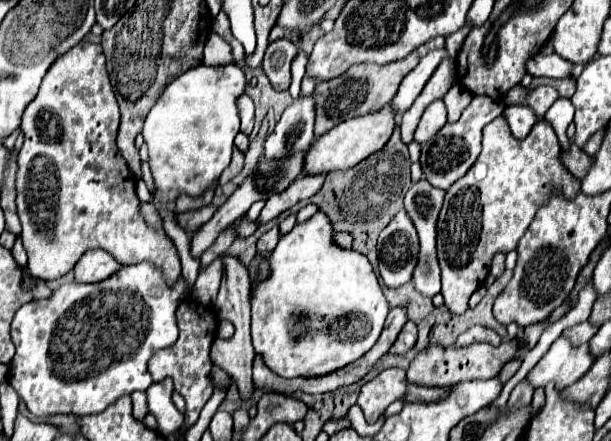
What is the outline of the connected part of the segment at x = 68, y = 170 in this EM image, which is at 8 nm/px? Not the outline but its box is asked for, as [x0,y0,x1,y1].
[17,42,181,284]

